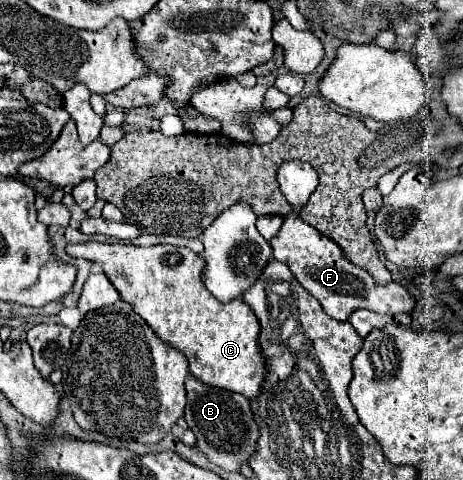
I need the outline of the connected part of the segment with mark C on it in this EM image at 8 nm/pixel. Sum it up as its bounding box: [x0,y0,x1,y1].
[67,242,267,400]

